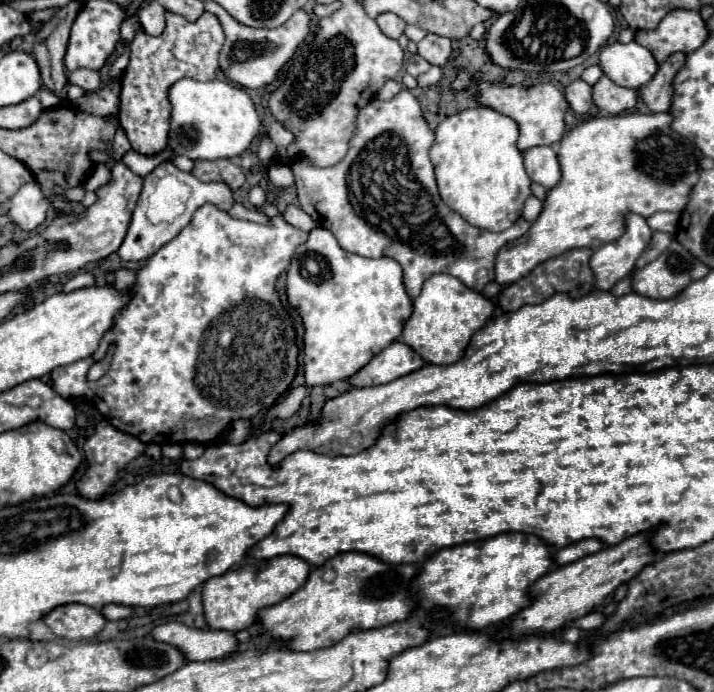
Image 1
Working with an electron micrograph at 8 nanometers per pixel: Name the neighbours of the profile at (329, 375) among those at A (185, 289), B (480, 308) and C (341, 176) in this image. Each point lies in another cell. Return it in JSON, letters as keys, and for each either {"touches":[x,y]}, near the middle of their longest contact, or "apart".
{"A":{"touches":[294,252]},"B":{"touches":[406,320]},"C":{"touches":[369,257]}}

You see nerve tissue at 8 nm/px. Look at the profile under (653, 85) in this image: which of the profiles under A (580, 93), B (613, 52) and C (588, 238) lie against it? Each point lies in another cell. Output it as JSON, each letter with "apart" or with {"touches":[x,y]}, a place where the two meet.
{"A":"apart","B":{"touches":[650,78]},"C":{"touches":[659,112]}}

